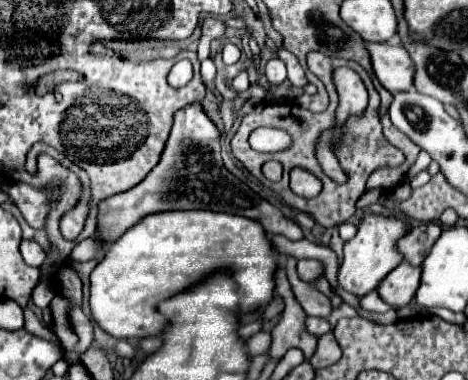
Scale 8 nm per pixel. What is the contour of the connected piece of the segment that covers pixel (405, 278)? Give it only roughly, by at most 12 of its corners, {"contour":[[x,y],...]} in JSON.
{"contour":[[399,263],[377,287],[393,309],[411,303],[421,267]]}

